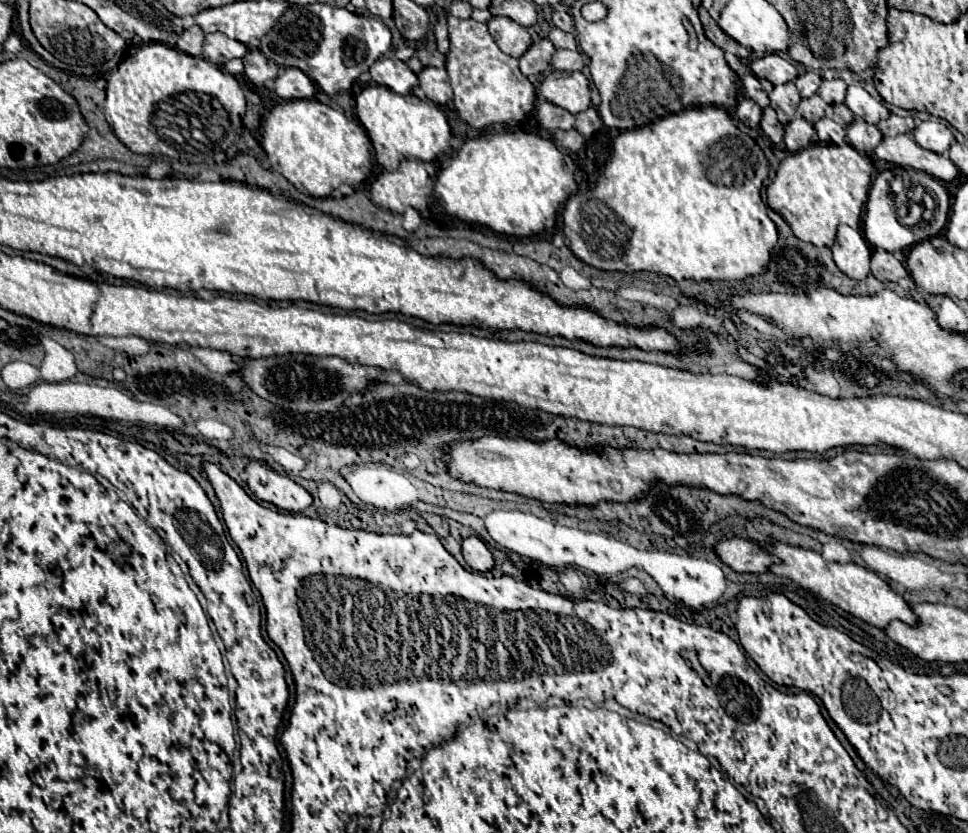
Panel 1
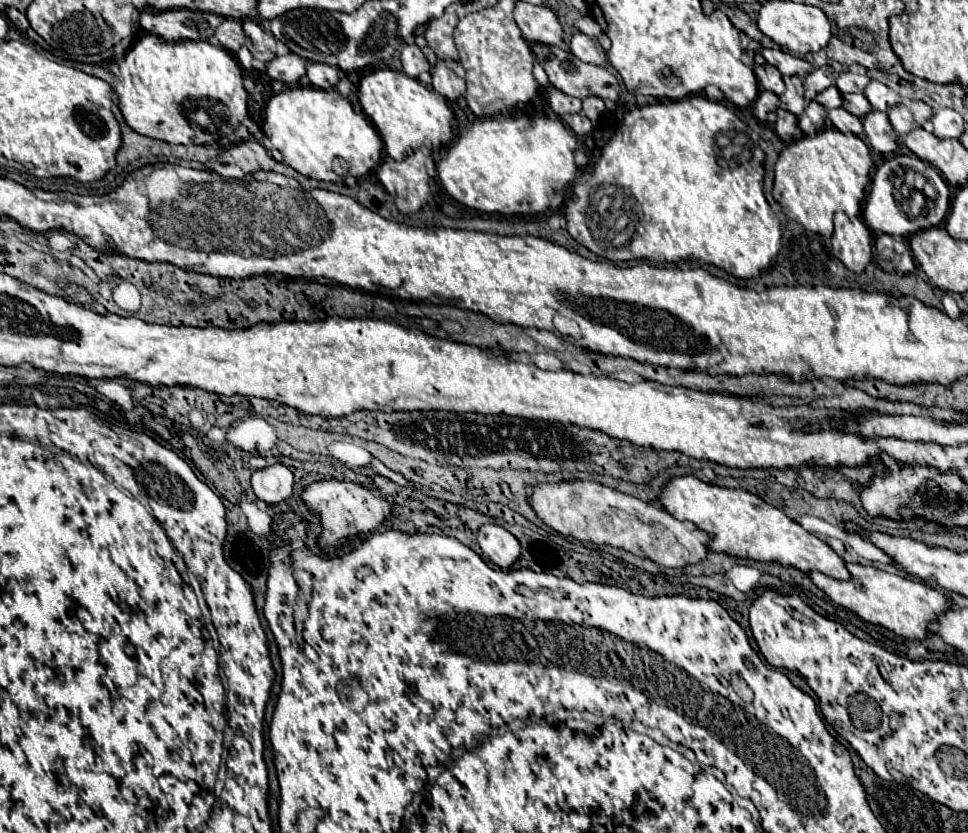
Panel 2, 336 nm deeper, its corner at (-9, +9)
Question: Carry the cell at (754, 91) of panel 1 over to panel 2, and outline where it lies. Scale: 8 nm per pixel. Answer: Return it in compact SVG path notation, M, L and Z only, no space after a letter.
M765 63L765 65L755 65L753 71L755 71L755 77L763 89L767 89L775 95L781 95L785 91L785 83L783 83L777 67L771 67L769 63Z

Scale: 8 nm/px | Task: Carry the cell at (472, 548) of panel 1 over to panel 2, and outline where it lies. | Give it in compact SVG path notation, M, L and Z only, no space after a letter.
M483 525L479 529L477 543L483 555L501 569L509 569L521 555L519 541L499 525Z

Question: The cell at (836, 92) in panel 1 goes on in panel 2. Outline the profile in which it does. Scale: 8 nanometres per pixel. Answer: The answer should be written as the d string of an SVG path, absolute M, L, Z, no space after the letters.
M841 73L837 77L837 87L841 93L863 93L867 83L871 79L867 75L857 75L857 73Z

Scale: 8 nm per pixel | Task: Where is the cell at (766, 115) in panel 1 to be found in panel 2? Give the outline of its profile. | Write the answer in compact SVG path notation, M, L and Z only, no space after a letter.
M779 109L777 115L779 117L777 117L777 123L775 123L775 131L785 143L793 143L793 141L803 137L803 131L799 129L799 123L797 123L795 115L791 115L785 109Z

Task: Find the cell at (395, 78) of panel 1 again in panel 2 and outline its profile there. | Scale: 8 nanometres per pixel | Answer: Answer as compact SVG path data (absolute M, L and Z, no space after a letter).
M407 45L401 51L401 63L403 63L403 71L409 77L417 77L421 71L429 71L429 63L417 45Z

